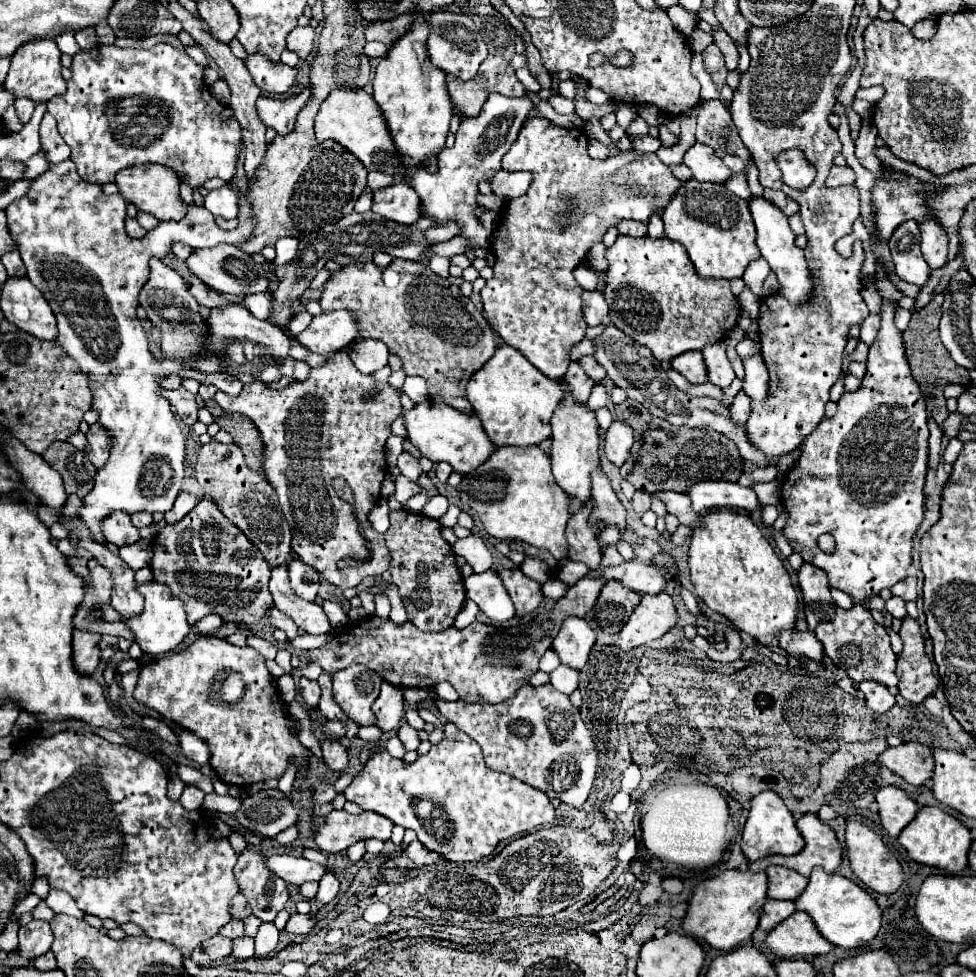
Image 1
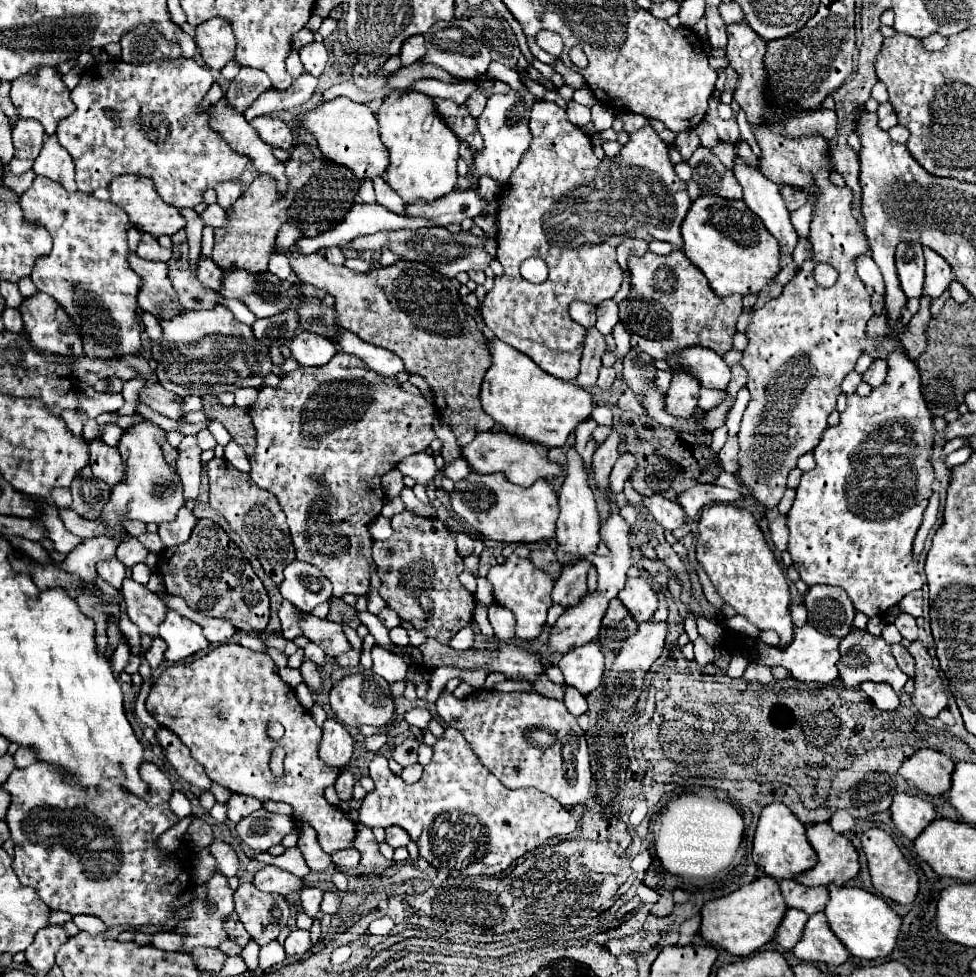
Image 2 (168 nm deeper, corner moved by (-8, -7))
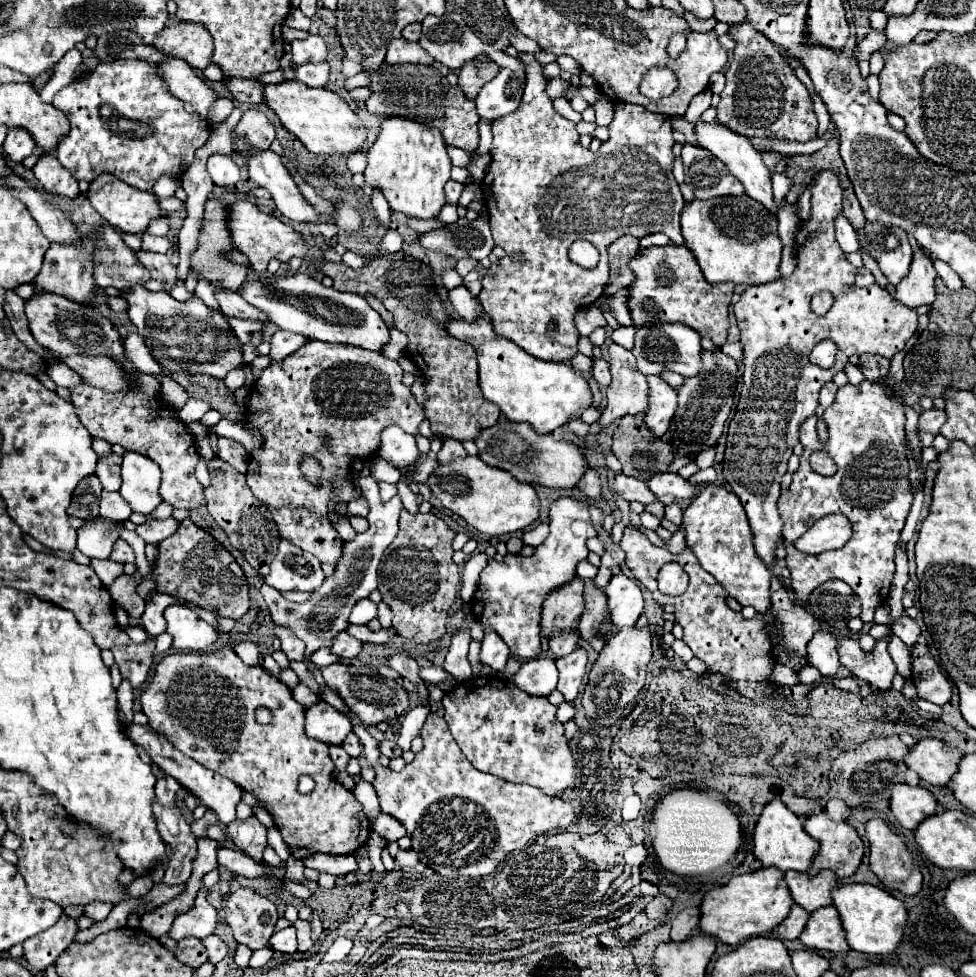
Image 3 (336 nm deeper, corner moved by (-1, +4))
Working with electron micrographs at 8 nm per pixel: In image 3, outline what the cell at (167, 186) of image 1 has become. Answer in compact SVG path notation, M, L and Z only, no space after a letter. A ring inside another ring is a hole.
M102 174L96 178L96 182L90 182L90 190L86 192L88 202L92 208L112 226L116 226L120 232L132 232L132 234L144 234L148 224L156 218L164 218L164 210L158 202L158 198L152 192L144 190L132 190L132 186L124 186L120 178L112 178L110 174Z

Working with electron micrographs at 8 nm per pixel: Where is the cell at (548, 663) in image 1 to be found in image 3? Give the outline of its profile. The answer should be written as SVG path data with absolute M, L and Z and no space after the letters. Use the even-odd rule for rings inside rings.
M540 656L540 658L524 662L520 672L510 682L532 696L534 694L536 696L548 696L556 688L558 670L556 670L556 664L552 658Z

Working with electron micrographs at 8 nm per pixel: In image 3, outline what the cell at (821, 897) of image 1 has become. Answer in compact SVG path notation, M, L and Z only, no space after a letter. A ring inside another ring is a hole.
M838 884L832 890L832 904L840 914L846 942L852 950L866 954L890 954L896 950L906 922L906 908L898 898L870 884Z

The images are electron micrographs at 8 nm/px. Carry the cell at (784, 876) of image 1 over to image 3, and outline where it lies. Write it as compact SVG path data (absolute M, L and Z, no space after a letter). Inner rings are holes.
M820 870L814 878L808 878L804 872L786 872L786 884L790 888L792 900L804 910L814 912L816 908L830 906L830 890L838 884L838 878L832 870Z

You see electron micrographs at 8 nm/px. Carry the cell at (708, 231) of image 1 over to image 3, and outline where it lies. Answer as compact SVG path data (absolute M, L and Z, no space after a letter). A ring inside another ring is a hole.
M748 196L728 198L694 198L682 210L682 236L686 248L696 256L704 278L710 284L766 284L778 280L782 242L778 238L776 214Z

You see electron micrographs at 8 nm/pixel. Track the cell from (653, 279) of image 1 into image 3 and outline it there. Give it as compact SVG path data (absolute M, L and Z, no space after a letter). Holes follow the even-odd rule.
M650 246L630 260L634 282L628 290L628 308L634 326L648 322L680 322L694 328L700 336L710 338L716 346L726 342L728 306L734 294L734 284L708 284L694 254L686 246Z

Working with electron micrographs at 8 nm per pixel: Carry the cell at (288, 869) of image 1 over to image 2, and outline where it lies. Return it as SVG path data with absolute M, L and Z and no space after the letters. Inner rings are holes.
M267 865L263 869L259 869L255 875L253 875L253 885L259 889L259 891L265 891L265 893L281 893L281 895L287 895L287 893L293 893L293 891L301 891L305 887L305 883L279 869L279 867L273 867L273 865Z

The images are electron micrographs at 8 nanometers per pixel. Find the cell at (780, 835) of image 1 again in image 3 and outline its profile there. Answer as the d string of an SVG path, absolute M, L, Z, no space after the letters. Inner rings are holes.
M772 800L764 806L756 828L754 828L754 856L762 862L762 866L776 866L778 870L786 872L786 870L798 870L798 872L806 872L812 864L812 858L818 852L818 842L814 838L810 838L798 816L792 814L784 802Z

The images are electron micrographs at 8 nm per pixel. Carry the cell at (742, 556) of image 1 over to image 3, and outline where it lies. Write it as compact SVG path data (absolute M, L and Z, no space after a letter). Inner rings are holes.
M716 484L702 486L700 494L684 510L684 530L686 544L696 554L700 566L708 570L732 598L736 598L742 606L754 606L760 614L768 612L768 606L772 606L772 574L754 550L748 518L734 492Z

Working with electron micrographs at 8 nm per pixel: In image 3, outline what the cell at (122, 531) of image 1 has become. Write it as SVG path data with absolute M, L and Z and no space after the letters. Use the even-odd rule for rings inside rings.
M120 540L120 542L116 542L116 546L112 548L110 558L112 558L114 562L122 562L122 564L134 562L134 550L132 550L124 540Z

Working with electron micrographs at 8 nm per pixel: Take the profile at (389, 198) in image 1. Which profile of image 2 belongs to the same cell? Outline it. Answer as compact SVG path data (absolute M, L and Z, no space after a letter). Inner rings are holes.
M455 189L447 197L441 197L435 201L435 205L407 205L407 217L425 217L433 219L439 225L447 227L449 223L461 223L467 217L477 215L491 215L495 213L495 207L483 209L483 199L471 191L471 189Z

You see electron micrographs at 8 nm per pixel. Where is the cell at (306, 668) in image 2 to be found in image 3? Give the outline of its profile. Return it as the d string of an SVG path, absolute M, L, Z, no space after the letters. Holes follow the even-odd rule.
M276 626L274 632L280 638L282 650L286 652L290 662L304 662L306 660L306 656L304 656L306 646L304 646L304 642L300 642L300 638L296 638L288 628L282 628L282 626Z

